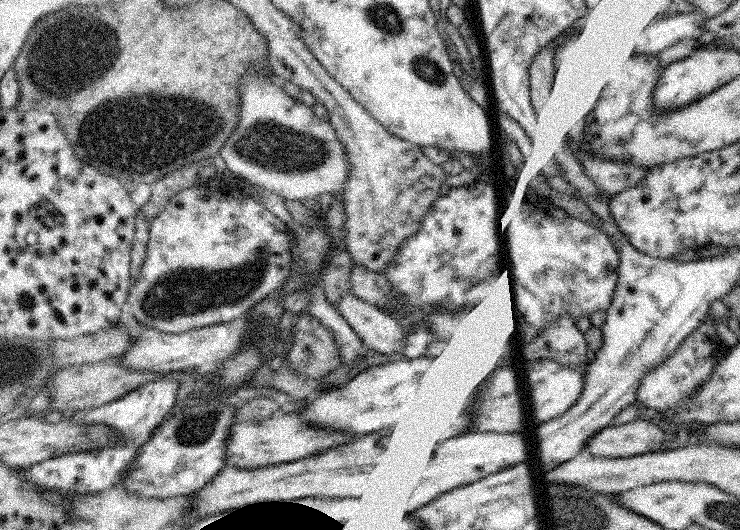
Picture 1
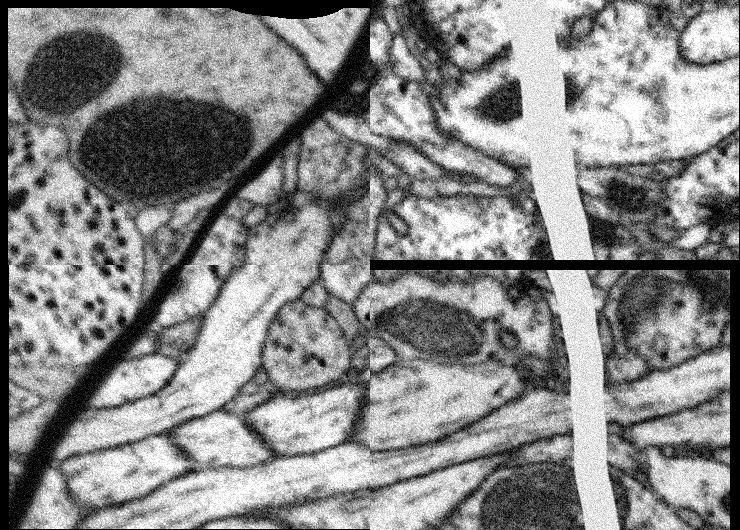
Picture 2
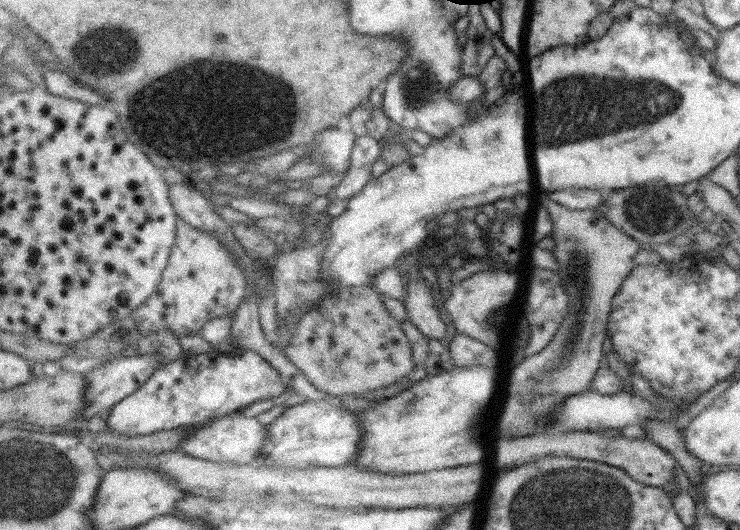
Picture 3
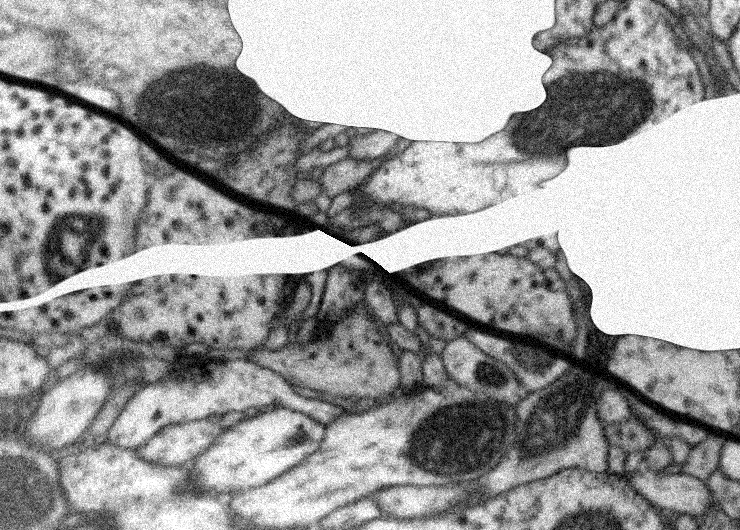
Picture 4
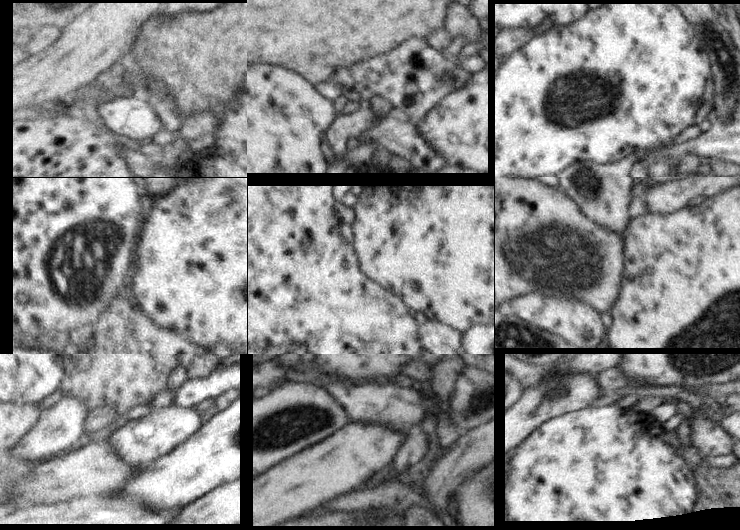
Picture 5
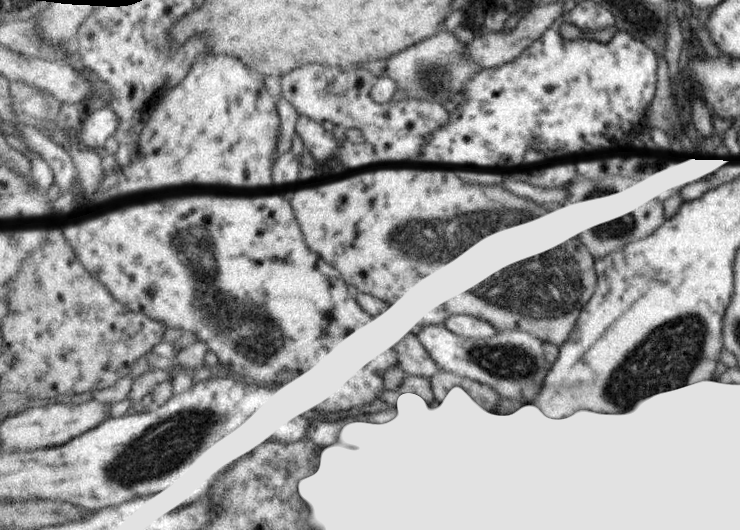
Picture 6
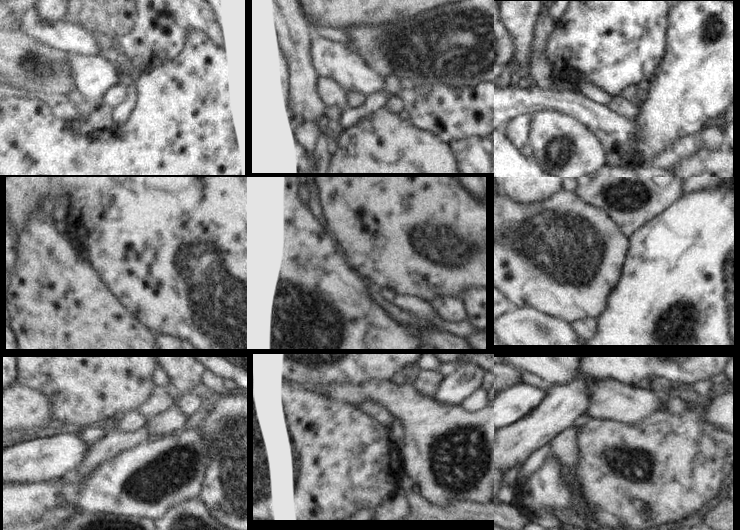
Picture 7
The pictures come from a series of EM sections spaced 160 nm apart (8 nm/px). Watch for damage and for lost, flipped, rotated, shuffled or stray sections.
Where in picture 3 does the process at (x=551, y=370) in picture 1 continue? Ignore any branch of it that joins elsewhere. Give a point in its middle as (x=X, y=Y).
(x=455, y=420)

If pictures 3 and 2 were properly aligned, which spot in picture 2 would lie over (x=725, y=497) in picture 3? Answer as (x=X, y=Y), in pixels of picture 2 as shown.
(x=711, y=491)

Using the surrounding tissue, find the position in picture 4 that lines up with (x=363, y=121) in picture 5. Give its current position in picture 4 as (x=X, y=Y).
(x=354, y=148)

